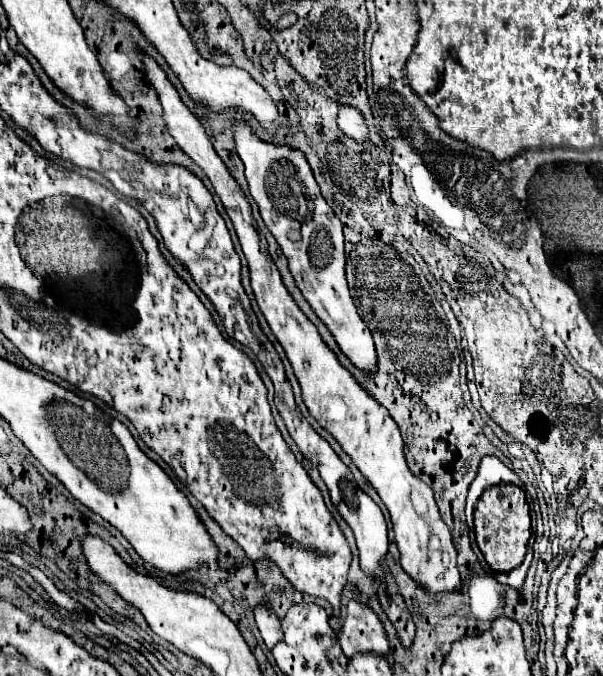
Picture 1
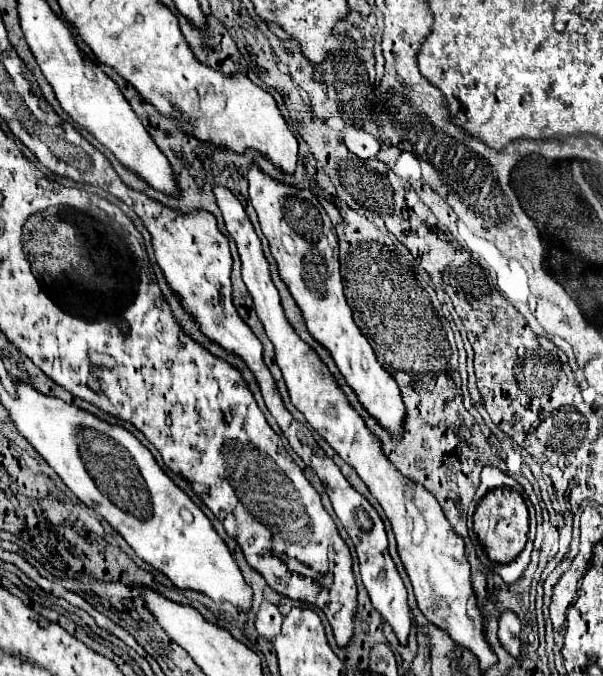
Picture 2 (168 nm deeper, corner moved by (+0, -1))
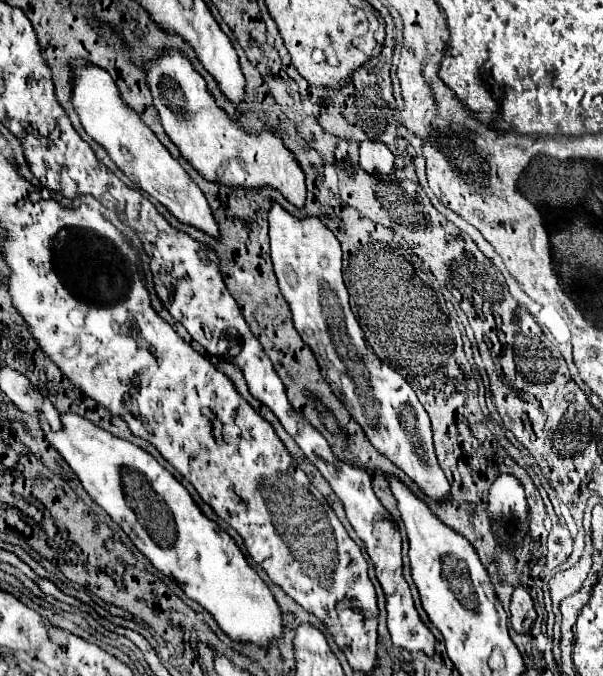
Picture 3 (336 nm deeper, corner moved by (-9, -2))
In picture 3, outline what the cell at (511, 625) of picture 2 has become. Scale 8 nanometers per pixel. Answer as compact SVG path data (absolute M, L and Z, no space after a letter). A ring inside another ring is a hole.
M517 586L515 592L513 592L513 598L511 598L511 624L517 632L529 632L535 618L537 618L537 612L533 608L533 600L529 596L529 592L523 588L523 586Z

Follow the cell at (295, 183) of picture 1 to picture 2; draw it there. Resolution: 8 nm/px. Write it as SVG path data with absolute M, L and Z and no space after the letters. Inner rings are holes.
M256 163L248 171L248 191L252 207L258 213L262 233L270 243L272 257L278 263L282 281L288 285L294 301L298 303L308 331L330 351L340 373L356 391L360 403L392 433L400 433L404 419L404 403L396 381L378 363L368 339L362 335L352 319L350 305L344 297L338 239L330 217L310 189L286 185L266 175Z

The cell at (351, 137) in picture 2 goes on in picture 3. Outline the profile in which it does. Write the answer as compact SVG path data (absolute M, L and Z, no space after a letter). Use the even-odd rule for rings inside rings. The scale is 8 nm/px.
M365 142L359 144L361 158L359 166L371 176L383 176L393 172L393 154L383 142Z

